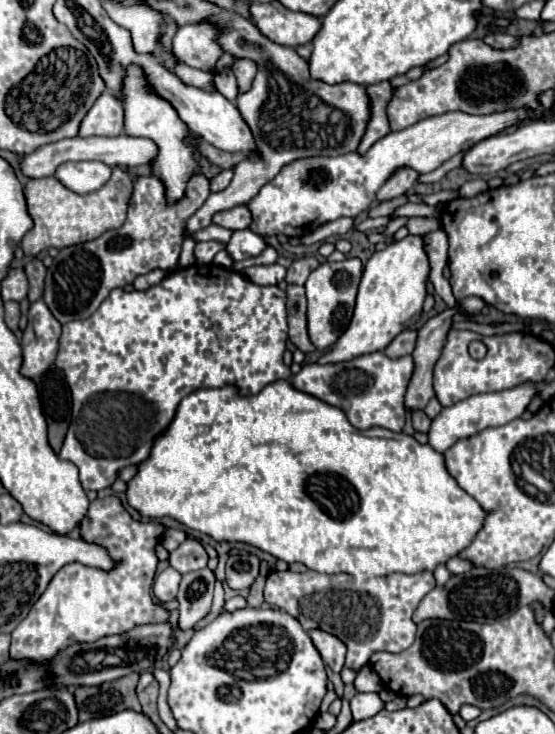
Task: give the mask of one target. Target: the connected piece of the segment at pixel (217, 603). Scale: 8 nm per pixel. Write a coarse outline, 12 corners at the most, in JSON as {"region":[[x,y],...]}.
{"region":[[216,579],[214,603],[210,613],[194,625],[194,631],[206,627],[224,611],[224,589]]}

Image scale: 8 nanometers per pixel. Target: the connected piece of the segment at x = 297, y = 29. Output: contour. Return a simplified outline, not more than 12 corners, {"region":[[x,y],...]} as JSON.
{"region":[[248,3],[264,37],[298,47],[320,29],[314,15],[282,3]]}

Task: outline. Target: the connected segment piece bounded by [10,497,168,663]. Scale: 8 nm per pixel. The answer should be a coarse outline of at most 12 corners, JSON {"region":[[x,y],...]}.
{"region":[[92,501],[82,539],[108,573],[62,567],[12,631],[10,657],[164,623],[160,525]]}

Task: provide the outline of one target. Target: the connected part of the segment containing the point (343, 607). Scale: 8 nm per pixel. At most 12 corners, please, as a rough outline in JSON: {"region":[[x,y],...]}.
{"region":[[274,571],[264,601],[358,671],[414,643],[434,575]]}

